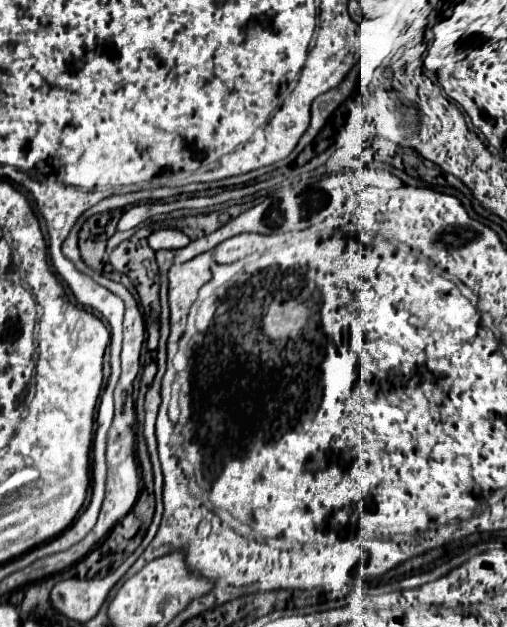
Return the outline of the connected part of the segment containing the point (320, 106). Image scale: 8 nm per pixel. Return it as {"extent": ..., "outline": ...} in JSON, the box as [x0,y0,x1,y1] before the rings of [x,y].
{"extent":[291,67,358,163],"outline":[[[354,67],[348,73],[348,77],[336,89],[332,89],[332,91],[322,93],[320,97],[316,97],[316,101],[312,103],[312,121],[310,121],[310,127],[306,129],[306,133],[302,135],[302,139],[299,140],[297,146],[292,151],[291,163],[295,161],[306,146],[314,142],[318,131],[326,123],[326,119],[332,115],[332,111],[352,93],[352,89],[356,87],[356,81],[358,81],[358,69]]]}

